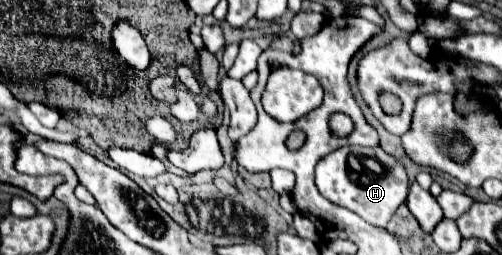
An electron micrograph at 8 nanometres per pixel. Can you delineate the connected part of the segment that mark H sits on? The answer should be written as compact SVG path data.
M343 146L331 152L317 164L315 184L325 198L357 212L377 226L387 226L391 216L405 202L409 190L405 166L395 156L387 154L381 146Z

